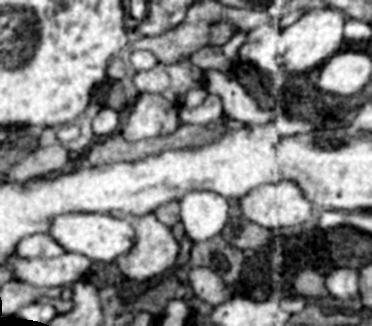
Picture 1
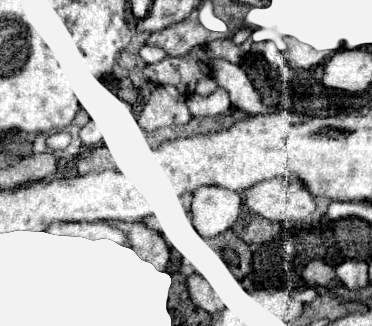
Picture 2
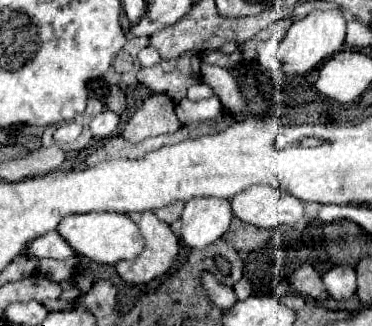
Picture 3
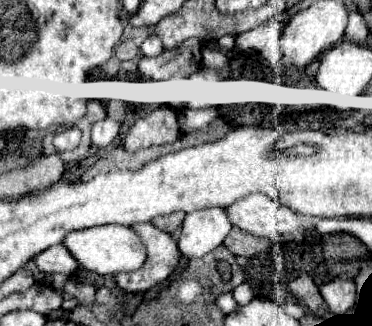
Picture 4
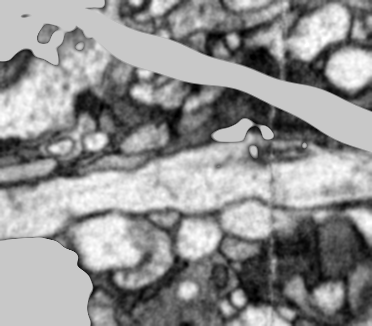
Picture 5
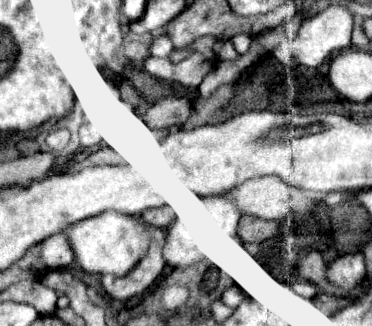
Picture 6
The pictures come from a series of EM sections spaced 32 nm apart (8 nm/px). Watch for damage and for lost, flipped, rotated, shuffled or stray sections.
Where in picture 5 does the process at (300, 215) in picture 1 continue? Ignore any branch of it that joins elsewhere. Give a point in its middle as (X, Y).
(247, 221)

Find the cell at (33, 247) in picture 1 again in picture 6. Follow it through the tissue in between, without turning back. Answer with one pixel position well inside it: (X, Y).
(56, 253)

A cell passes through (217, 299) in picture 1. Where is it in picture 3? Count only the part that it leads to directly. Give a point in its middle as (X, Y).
(223, 297)

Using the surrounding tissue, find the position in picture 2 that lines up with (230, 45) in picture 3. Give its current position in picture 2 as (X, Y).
(240, 37)

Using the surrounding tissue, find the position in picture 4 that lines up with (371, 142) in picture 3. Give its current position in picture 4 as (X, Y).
(371, 150)

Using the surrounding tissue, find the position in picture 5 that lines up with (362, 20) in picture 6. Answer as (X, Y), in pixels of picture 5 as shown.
(362, 16)

